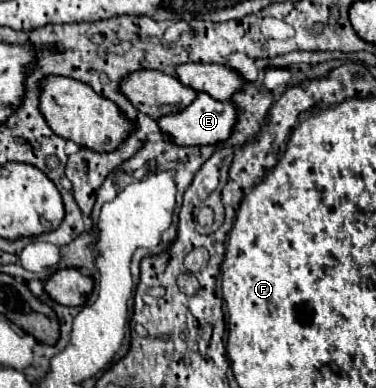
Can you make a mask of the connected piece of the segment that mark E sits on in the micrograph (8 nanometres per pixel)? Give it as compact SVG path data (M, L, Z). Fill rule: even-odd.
M199 92L197 98L187 108L157 118L157 126L161 128L163 134L169 136L169 140L173 144L205 146L205 144L217 144L217 142L227 140L235 126L235 120L237 120L237 110L231 102L219 102L219 100L213 100L211 96Z

